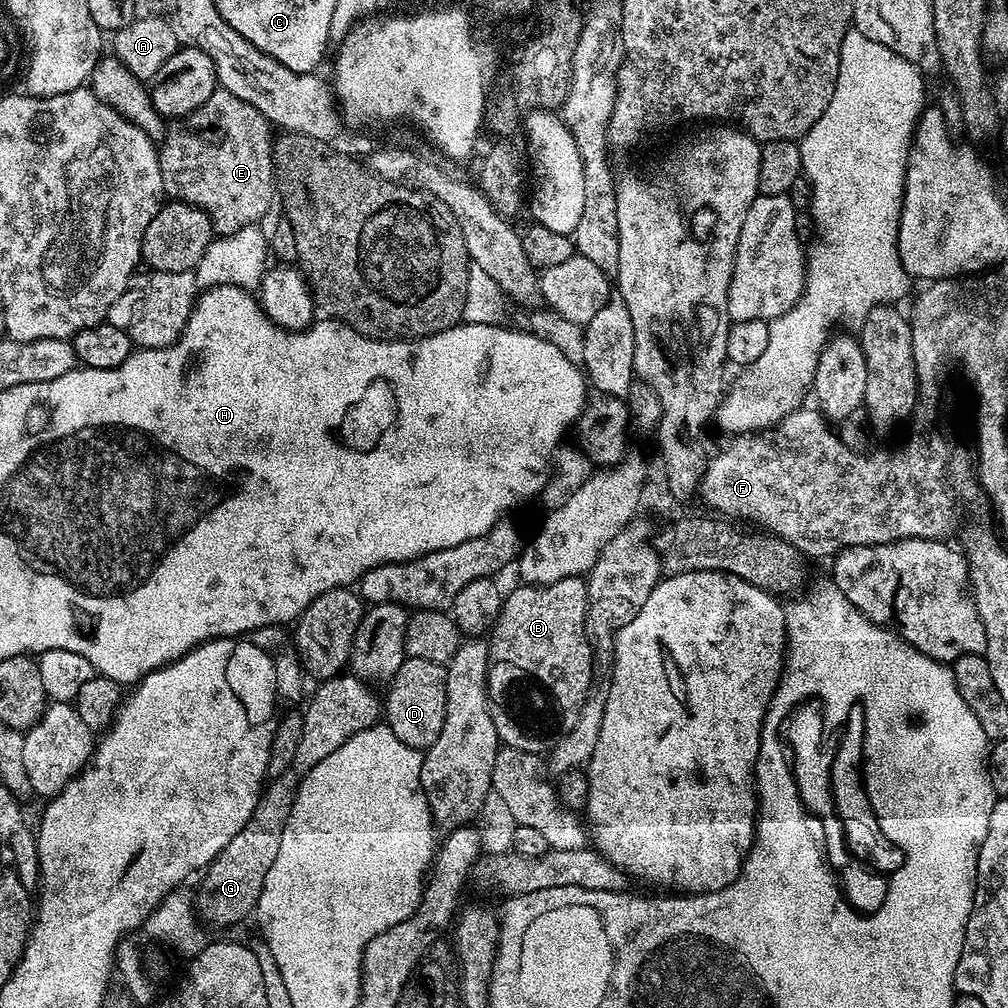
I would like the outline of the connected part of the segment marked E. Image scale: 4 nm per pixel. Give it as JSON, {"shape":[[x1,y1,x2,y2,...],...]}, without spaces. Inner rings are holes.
{"shape":[[217,87,210,98,191,116,183,121,184,128,169,127,159,145,160,169,165,193,173,201,192,204,208,213,212,231,217,237,229,236,251,224,259,225,260,219,274,204,274,169,272,145,274,128,254,106,236,98,223,87]]}

